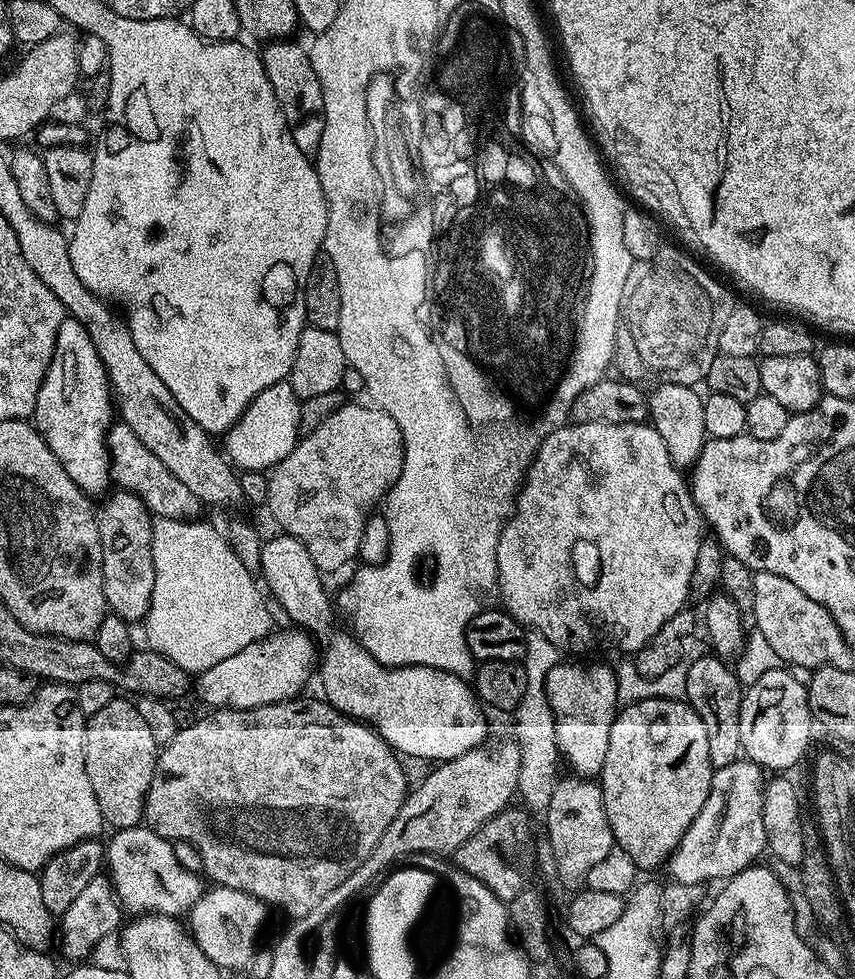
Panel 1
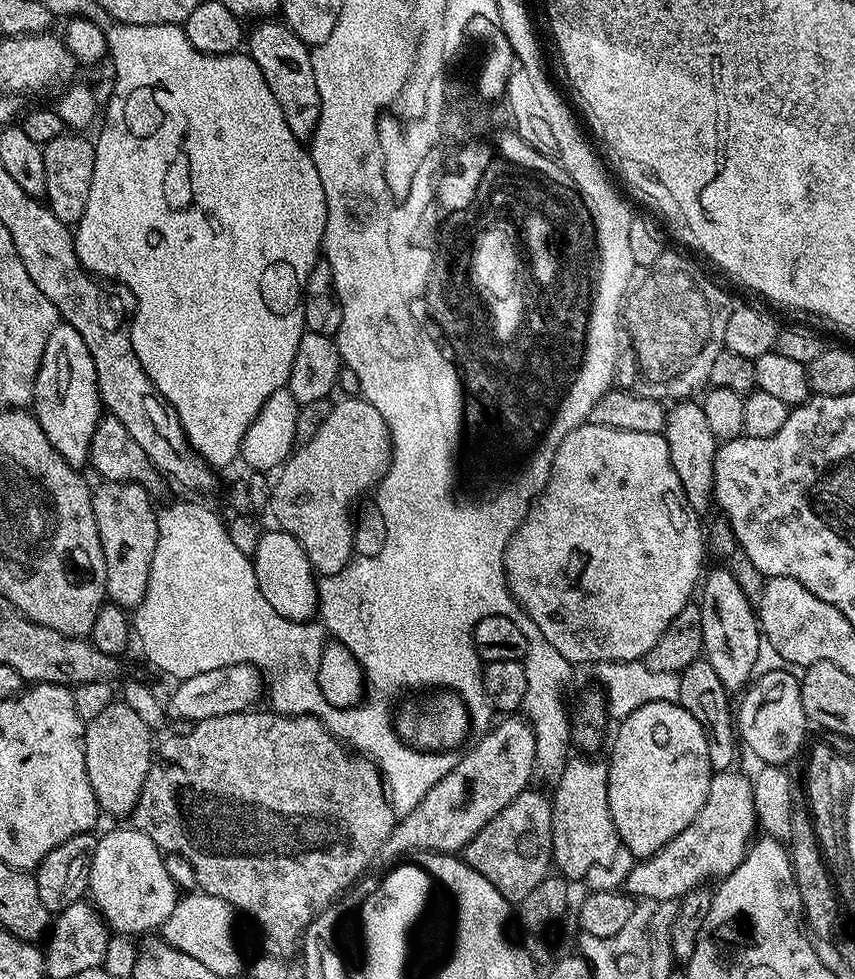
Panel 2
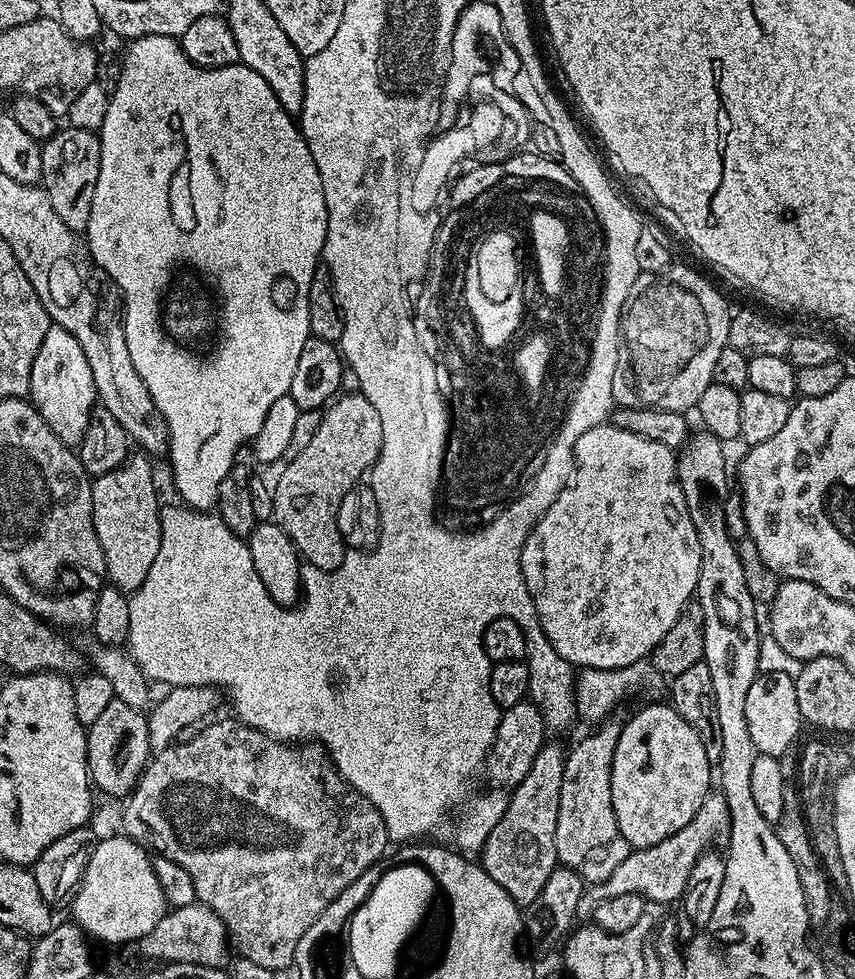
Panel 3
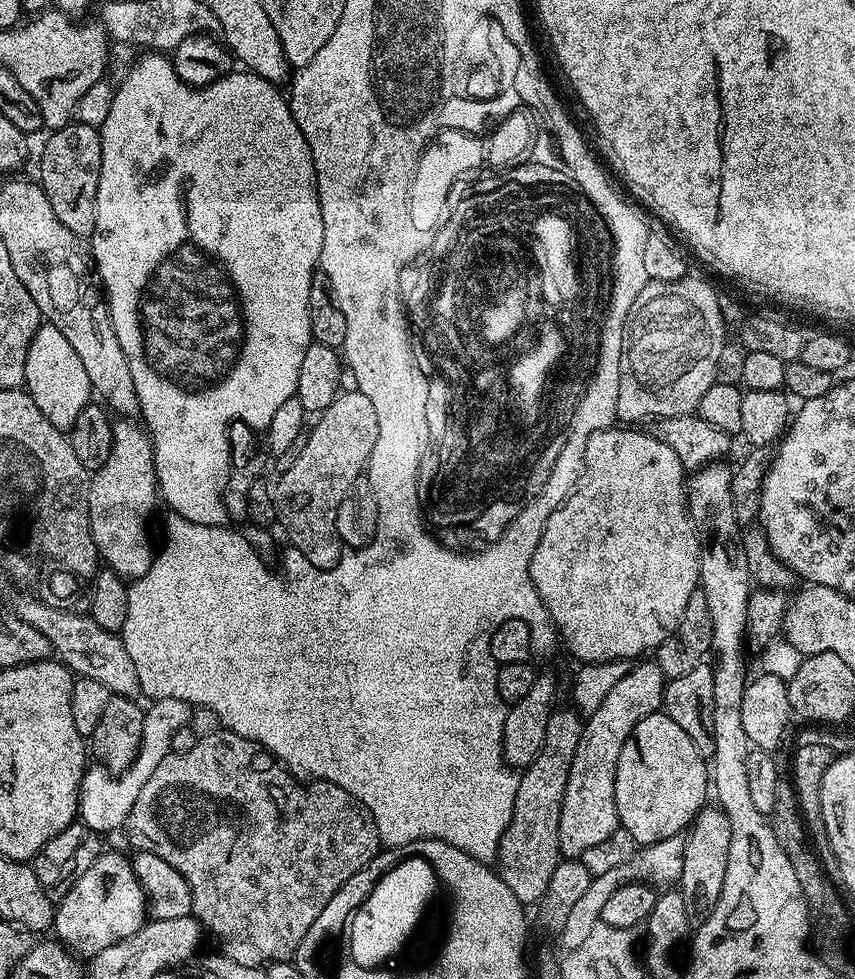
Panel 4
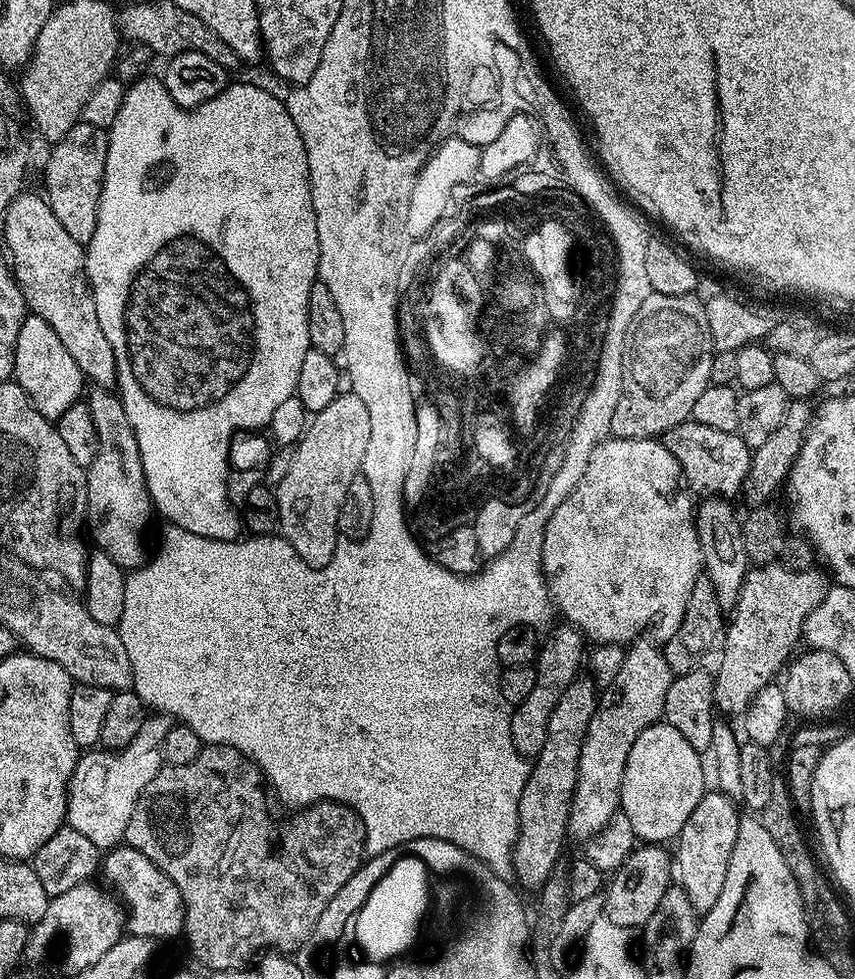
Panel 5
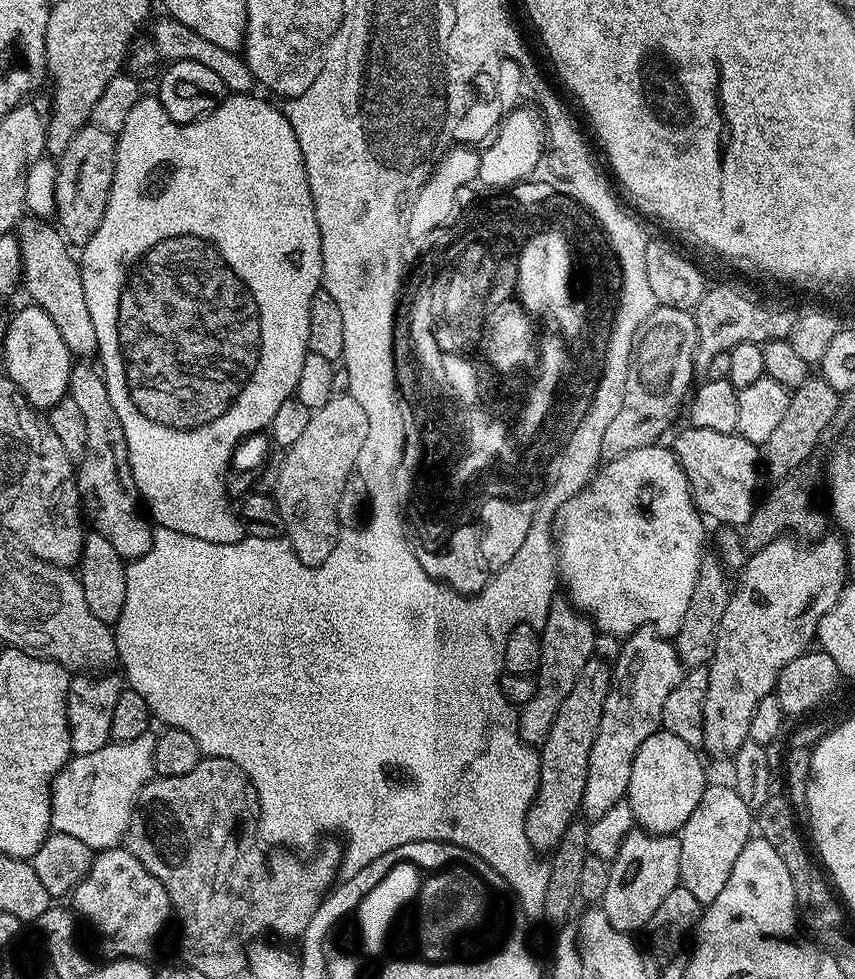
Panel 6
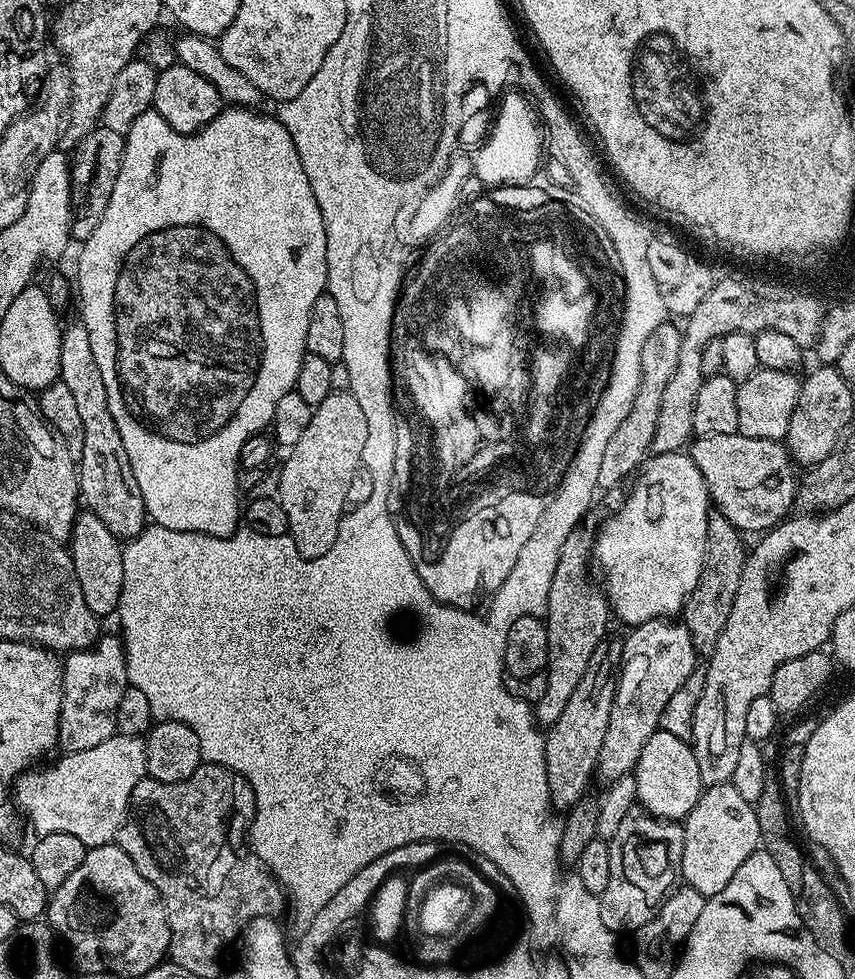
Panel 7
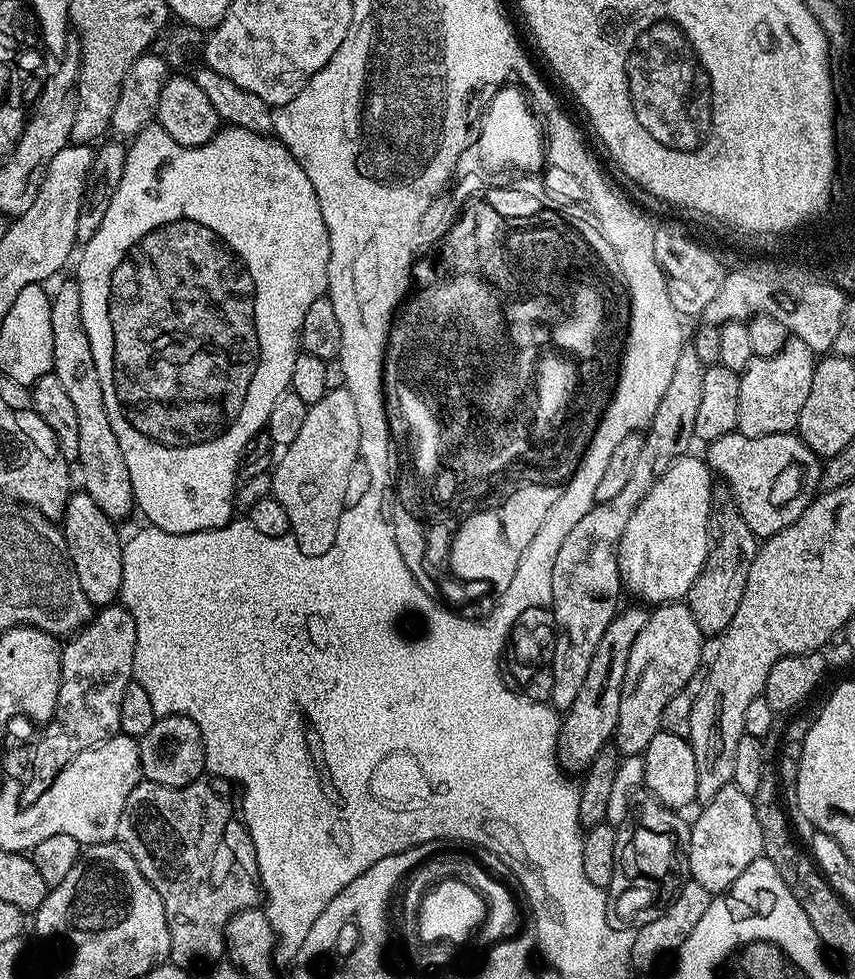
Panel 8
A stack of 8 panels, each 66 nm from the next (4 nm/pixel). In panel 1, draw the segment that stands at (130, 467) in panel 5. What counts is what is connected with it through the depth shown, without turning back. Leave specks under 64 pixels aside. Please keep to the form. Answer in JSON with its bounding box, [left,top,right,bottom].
[96,491,154,626]

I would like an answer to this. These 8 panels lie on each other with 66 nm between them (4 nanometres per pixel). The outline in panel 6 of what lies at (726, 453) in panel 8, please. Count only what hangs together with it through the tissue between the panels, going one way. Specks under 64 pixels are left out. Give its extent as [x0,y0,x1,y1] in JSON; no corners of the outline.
[674,426,762,526]

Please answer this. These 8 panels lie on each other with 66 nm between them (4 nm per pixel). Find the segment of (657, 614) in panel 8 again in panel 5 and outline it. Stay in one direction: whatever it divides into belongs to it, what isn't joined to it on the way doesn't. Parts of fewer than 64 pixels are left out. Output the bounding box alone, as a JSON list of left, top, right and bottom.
[568,638,673,842]

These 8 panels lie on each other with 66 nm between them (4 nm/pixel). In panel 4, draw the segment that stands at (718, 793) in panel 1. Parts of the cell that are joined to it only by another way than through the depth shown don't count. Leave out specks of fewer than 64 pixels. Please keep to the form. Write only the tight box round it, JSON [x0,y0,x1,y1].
[555,836,684,953]

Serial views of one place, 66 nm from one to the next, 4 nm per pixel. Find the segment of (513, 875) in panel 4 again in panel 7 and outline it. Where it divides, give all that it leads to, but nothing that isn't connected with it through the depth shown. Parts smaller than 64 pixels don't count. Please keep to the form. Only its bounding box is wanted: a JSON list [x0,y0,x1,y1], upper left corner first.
[544,638,624,810]

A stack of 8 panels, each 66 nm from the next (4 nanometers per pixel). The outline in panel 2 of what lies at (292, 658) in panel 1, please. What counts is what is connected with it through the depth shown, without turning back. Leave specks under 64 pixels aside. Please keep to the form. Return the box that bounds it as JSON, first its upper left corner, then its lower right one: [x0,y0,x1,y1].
[166,664,266,720]

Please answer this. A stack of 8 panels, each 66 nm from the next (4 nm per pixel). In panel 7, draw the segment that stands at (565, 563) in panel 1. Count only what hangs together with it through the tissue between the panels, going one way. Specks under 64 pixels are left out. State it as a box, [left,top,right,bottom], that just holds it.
[594,451,710,626]

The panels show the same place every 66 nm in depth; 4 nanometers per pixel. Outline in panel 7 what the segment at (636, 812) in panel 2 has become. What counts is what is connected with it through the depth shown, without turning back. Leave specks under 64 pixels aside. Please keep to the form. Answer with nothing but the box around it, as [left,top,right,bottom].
[634,730,702,821]

